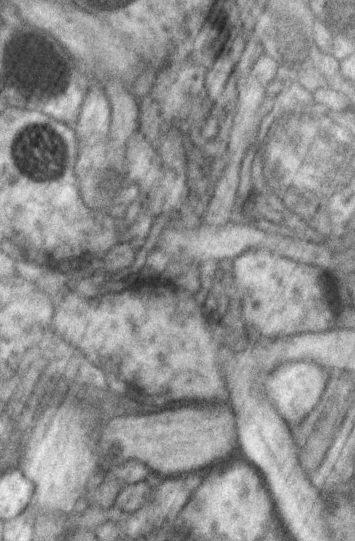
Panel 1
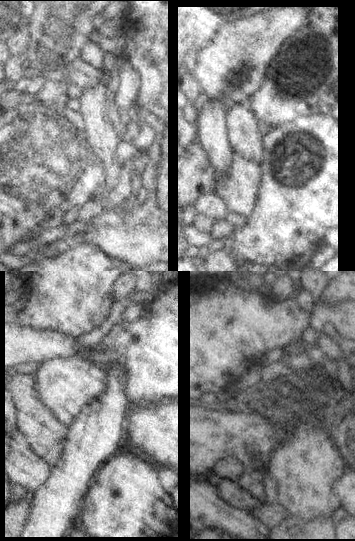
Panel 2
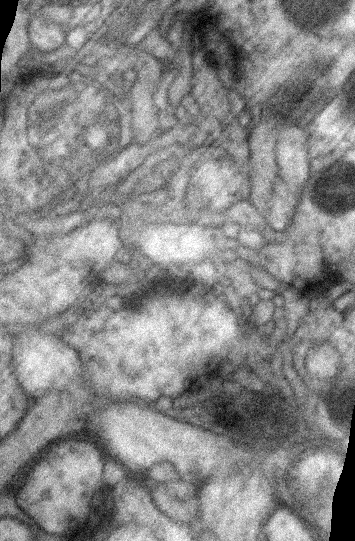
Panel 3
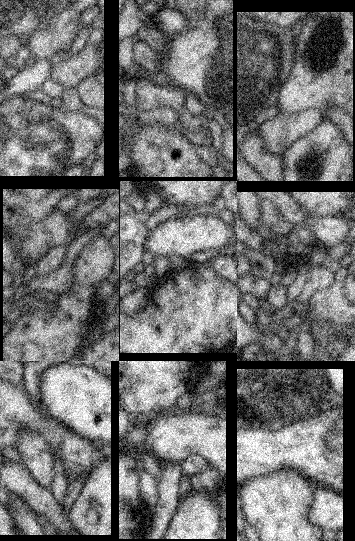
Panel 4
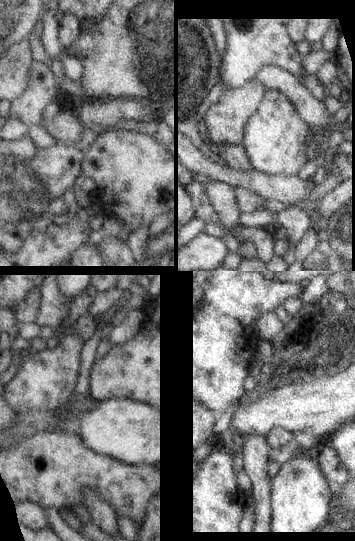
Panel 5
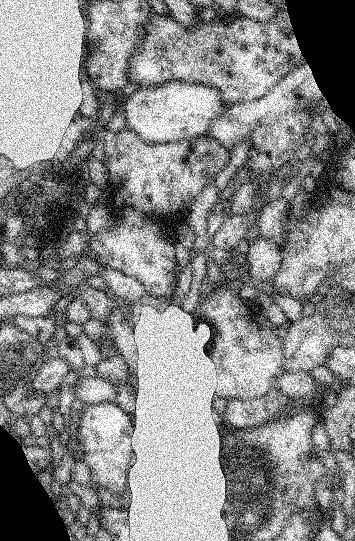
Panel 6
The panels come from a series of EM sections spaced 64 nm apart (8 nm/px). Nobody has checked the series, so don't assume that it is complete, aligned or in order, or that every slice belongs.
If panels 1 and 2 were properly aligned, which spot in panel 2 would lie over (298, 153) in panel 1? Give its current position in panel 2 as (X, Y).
(46, 153)

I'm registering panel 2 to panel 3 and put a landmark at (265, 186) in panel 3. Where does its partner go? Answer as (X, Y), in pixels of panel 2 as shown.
(225, 174)

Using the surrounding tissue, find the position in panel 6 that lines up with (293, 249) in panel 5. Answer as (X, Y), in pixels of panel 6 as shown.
(67, 331)

